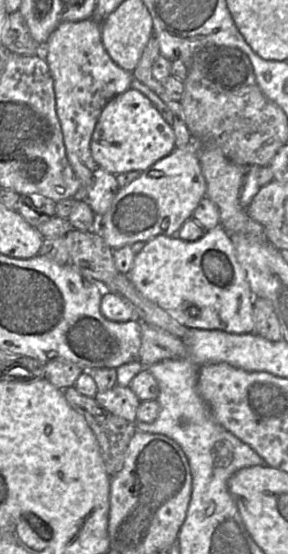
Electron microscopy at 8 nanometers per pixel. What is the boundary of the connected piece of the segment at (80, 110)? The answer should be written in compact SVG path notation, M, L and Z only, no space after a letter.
M94 19L62 22L44 45L44 58L53 78L56 112L62 128L66 156L81 183L81 195L90 185L93 172L98 168L90 151L90 142L98 118L105 105L115 96L128 90L134 79L132 72L119 67L107 53L102 42L101 23Z

